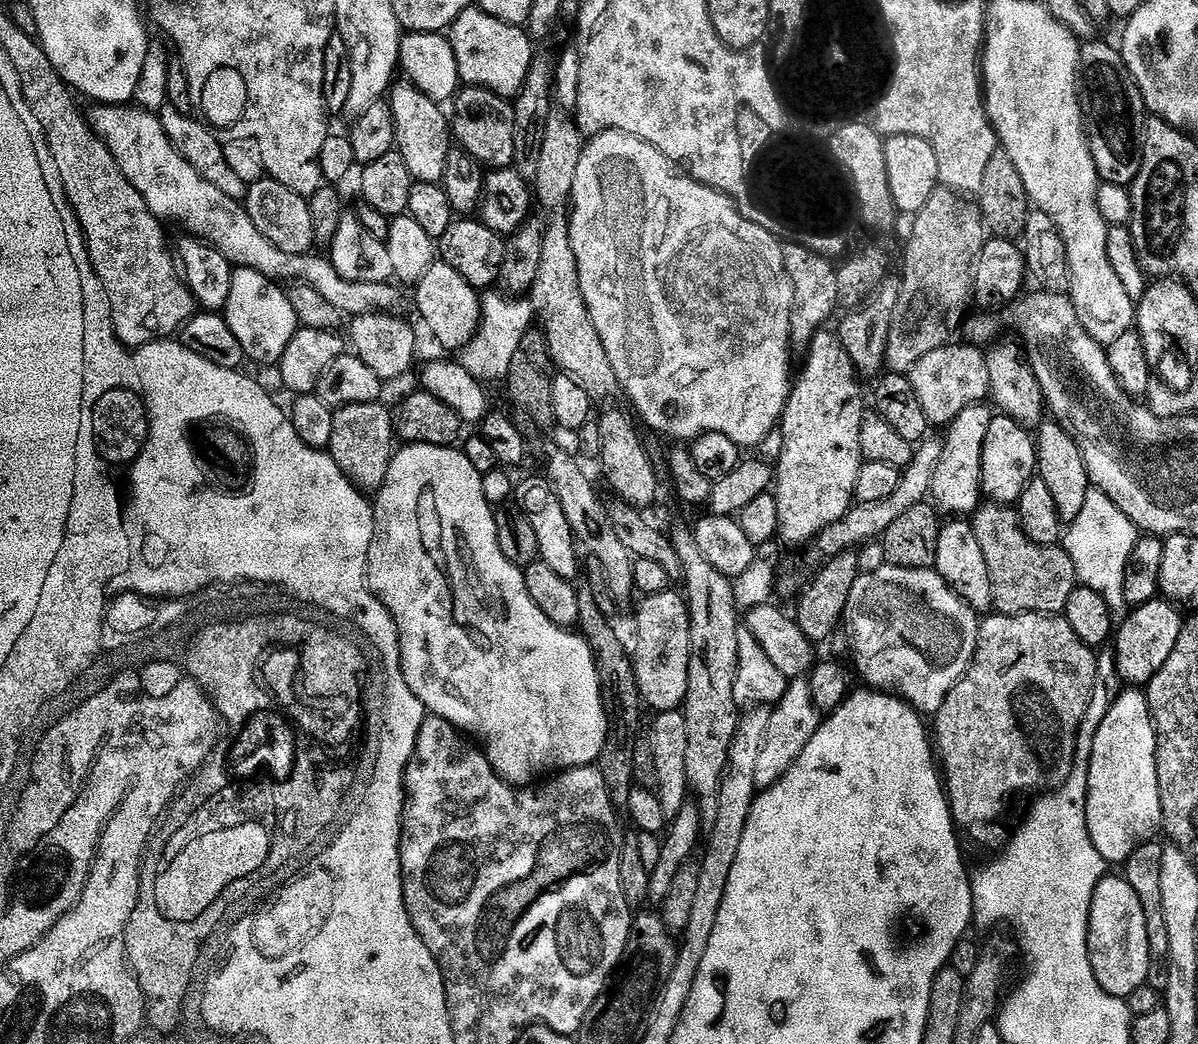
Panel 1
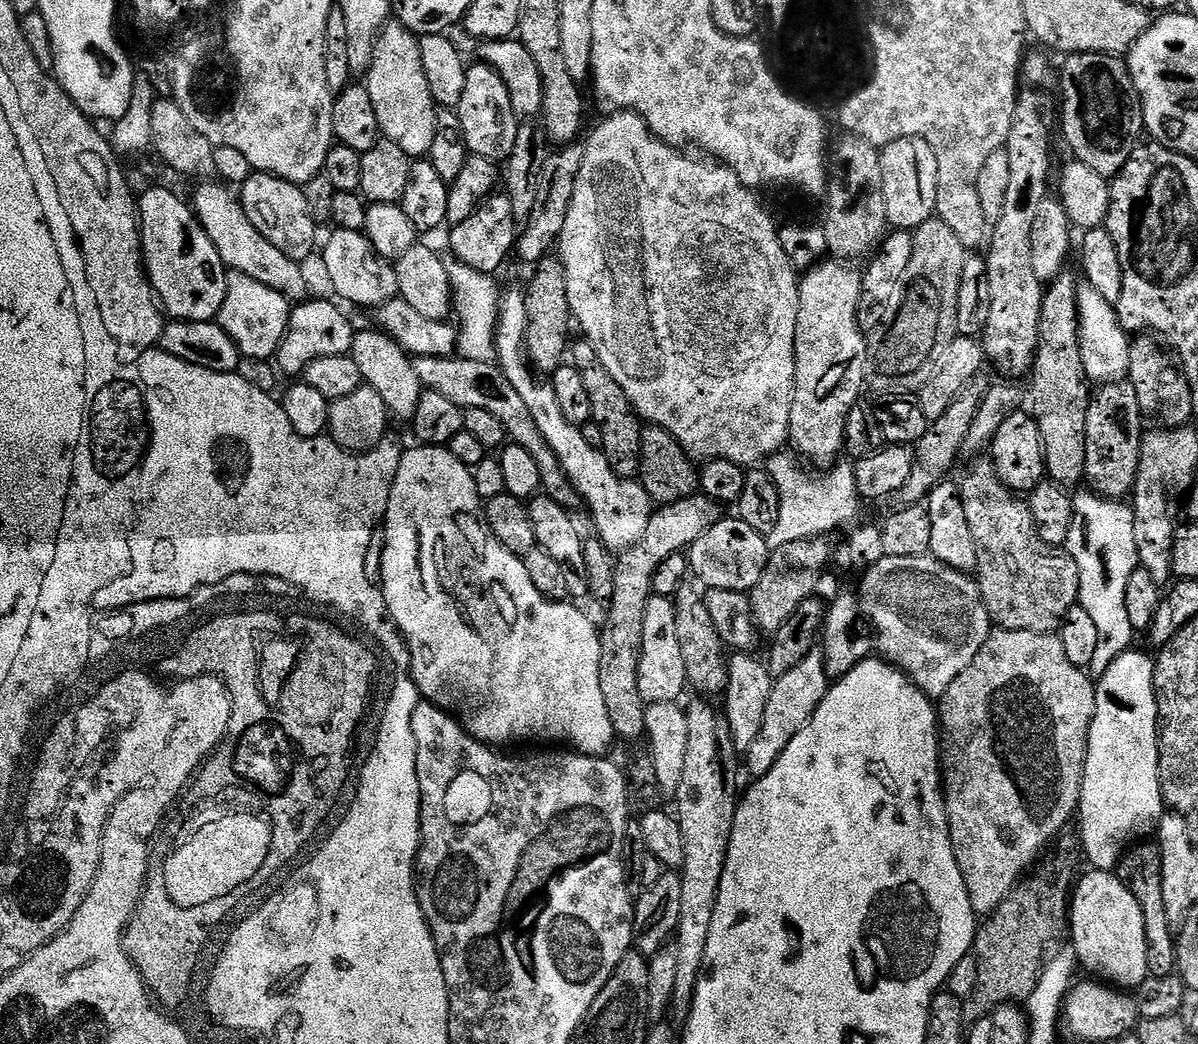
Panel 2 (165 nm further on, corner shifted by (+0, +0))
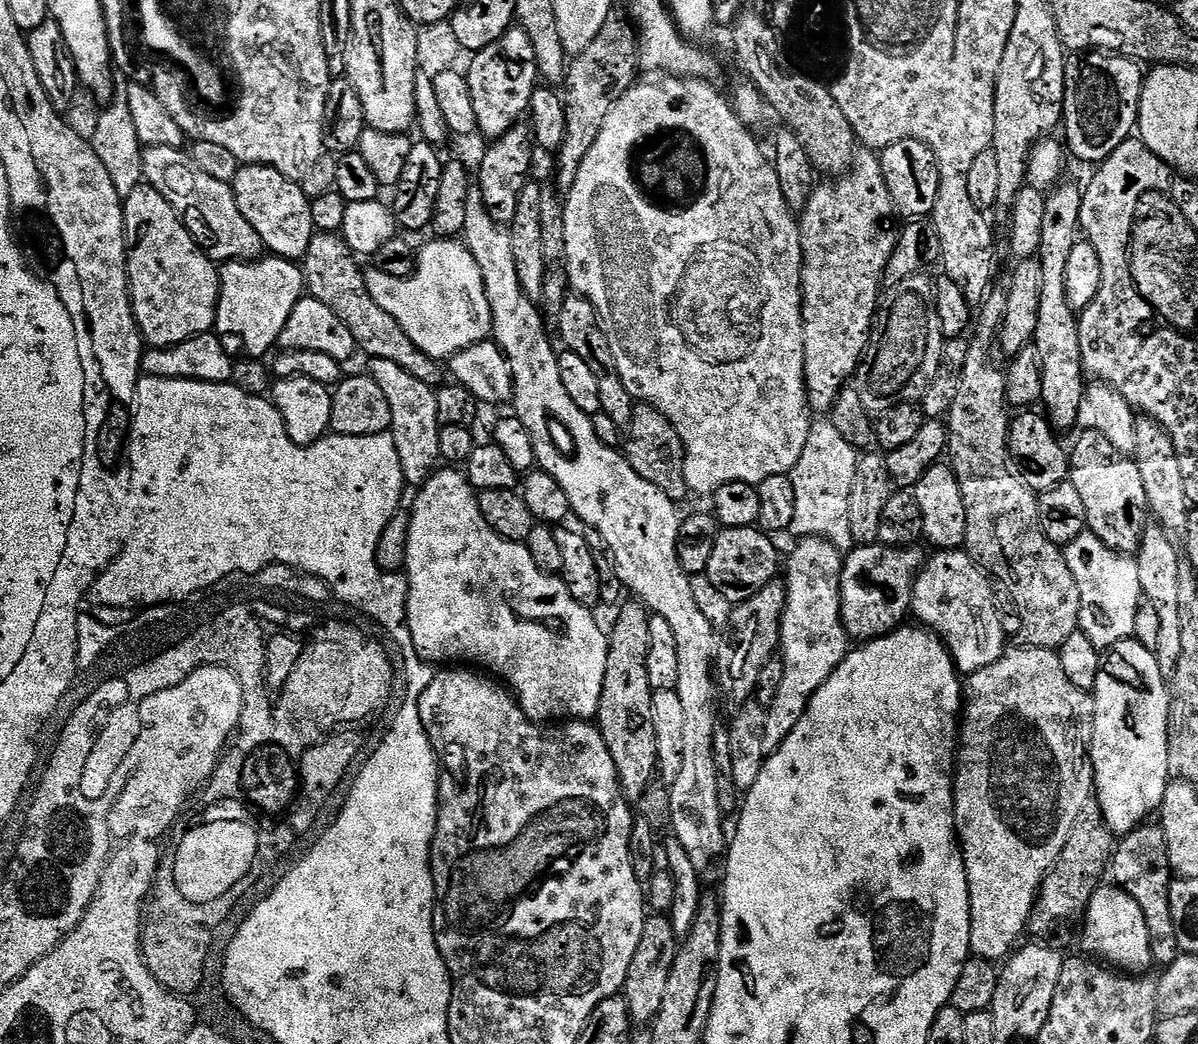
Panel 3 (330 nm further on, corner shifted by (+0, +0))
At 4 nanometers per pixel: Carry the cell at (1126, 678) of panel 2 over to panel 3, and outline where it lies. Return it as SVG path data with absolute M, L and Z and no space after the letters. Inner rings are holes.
M1134 638L1114 642L1103 653L1094 689L1094 722L1092 723L1092 778L1094 798L1102 806L1106 826L1113 837L1123 838L1141 827L1151 814L1159 813L1162 798L1170 783L1168 771L1168 701L1170 688L1158 668L1154 652L1146 650Z

